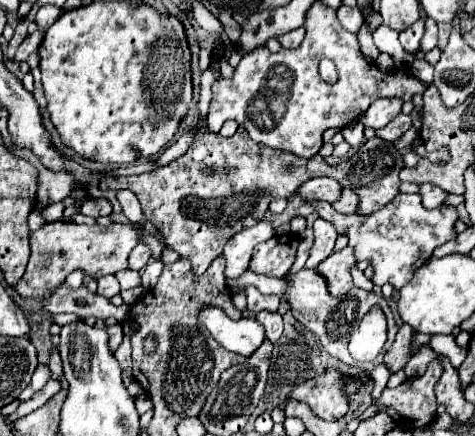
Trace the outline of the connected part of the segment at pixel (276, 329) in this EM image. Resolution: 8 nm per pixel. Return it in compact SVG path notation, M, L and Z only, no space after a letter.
M260 312L256 314L256 320L264 326L266 330L266 340L270 340L272 344L282 336L282 316L278 312Z

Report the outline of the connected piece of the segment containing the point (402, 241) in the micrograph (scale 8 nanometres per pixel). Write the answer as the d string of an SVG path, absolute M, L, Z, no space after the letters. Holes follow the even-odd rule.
M398 194L394 202L386 204L384 208L376 210L370 216L358 216L358 214L338 214L330 204L326 202L312 202L316 208L318 216L334 224L338 234L348 236L348 246L354 248L356 260L382 260L386 266L380 266L384 276L376 278L376 284L396 284L396 274L398 274L398 284L394 286L396 290L402 288L404 284L404 270L406 270L406 282L410 282L412 274L432 256L434 248L456 238L454 232L454 222L458 220L456 208L436 208L436 210L426 210L420 202L418 194ZM340 220L348 220L340 226ZM398 220L406 220L406 226L400 224Z

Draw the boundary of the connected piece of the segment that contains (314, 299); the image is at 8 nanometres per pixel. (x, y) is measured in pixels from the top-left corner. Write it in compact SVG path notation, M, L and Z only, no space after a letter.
M298 270L296 274L286 274L286 290L282 294L282 298L288 302L290 306L290 312L294 314L294 318L304 324L308 330L312 330L324 350L330 354L330 356L336 356L338 360L342 360L344 364L350 364L350 366L358 366L358 362L352 360L352 356L348 354L348 340L352 336L352 332L358 328L360 320L372 310L372 306L380 306L380 310L384 312L386 316L386 322L388 322L388 340L386 340L386 350L392 346L394 338L396 338L396 322L394 322L394 314L392 310L388 308L388 302L386 298L378 296L378 294L372 294L372 292L366 292L362 288L352 288L350 294L346 294L346 298L334 298L330 296L330 292L326 290L326 282L322 282L322 276L318 276L316 270Z

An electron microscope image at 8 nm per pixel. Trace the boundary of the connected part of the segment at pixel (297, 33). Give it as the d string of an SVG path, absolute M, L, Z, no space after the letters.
M304 28L294 30L294 32L290 32L290 34L284 34L284 36L278 38L278 40L280 40L280 44L282 44L284 48L298 48L300 42L304 40Z

